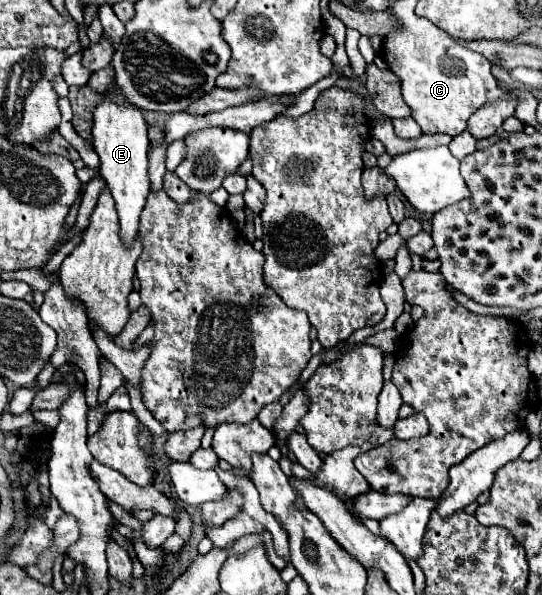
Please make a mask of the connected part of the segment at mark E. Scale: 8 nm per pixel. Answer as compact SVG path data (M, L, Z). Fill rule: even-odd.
M106 97L94 111L94 151L100 157L100 177L110 187L110 195L116 203L118 219L120 219L120 239L128 247L138 233L138 219L144 209L146 197L150 193L148 181L148 129L142 115L142 109L124 101L124 105L116 105L110 97Z

